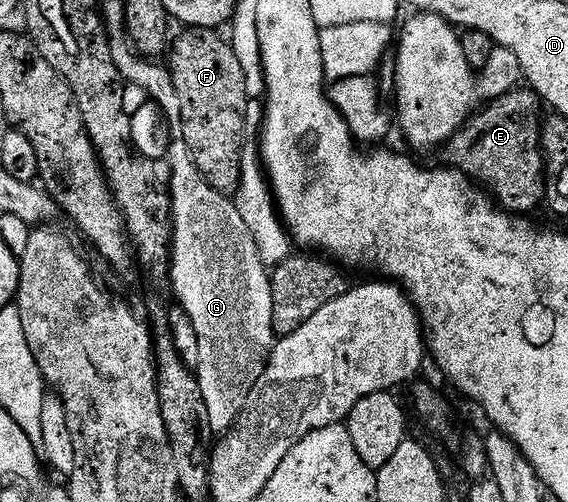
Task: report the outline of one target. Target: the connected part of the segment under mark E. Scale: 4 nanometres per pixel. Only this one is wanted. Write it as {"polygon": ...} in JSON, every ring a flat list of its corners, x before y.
{"polygon":[[519,85,513,91,506,91,489,105,483,106,473,117,467,119,460,130,449,139,444,145,445,162,481,184,496,200,497,206,511,213,530,213,526,211,532,210,537,203,541,204,546,193,542,111,544,112,544,104,539,99,538,92,529,86]]}

